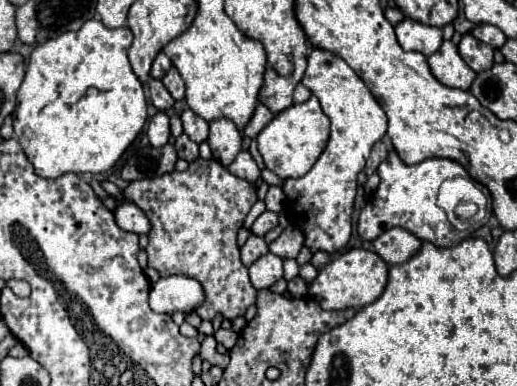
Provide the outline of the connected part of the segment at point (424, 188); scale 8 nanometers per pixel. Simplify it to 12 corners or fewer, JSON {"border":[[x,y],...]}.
{"border":[[391,150],[359,214],[359,236],[399,226],[445,248],[469,234],[436,205],[442,181],[469,177],[429,158],[407,166]]}

